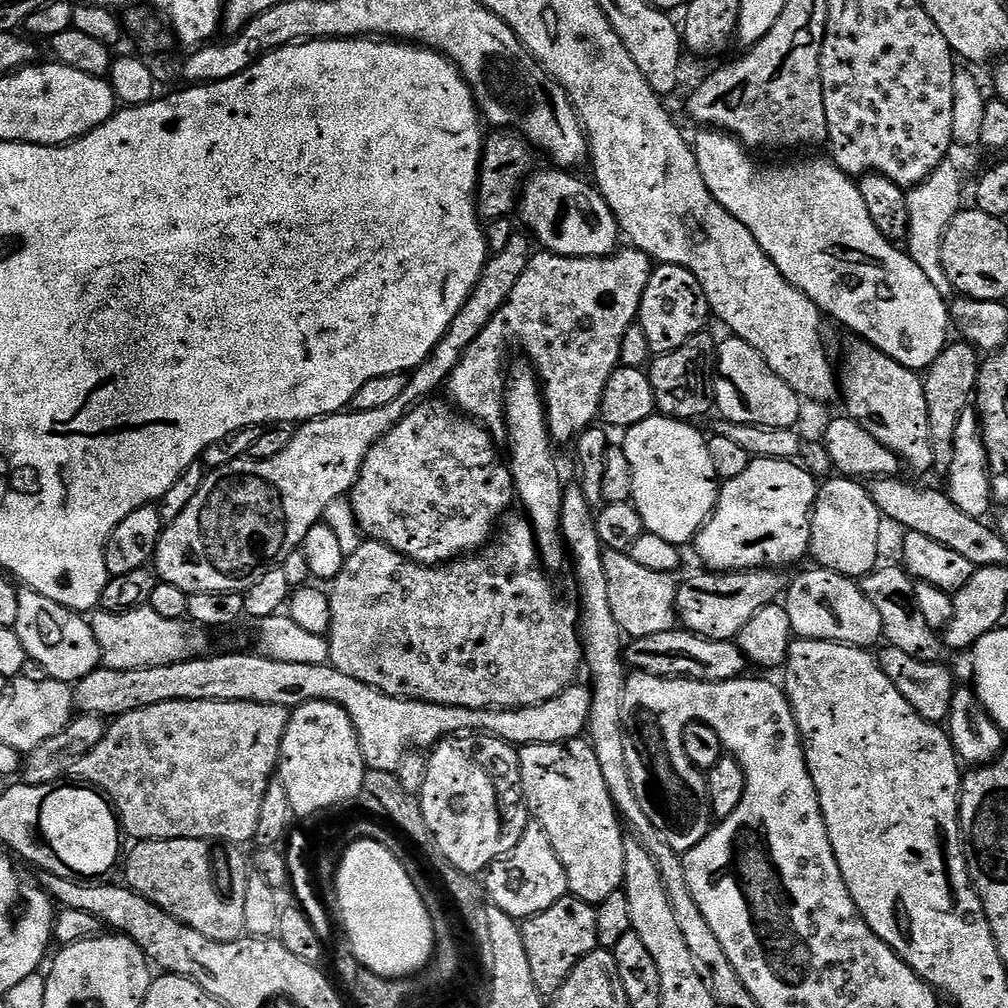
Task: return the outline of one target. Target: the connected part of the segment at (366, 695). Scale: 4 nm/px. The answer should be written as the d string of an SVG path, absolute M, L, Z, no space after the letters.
M224 652L221 656L201 654L190 660L174 662L170 666L146 666L138 670L114 670L103 666L95 668L86 678L74 685L74 704L81 713L105 718L125 716L134 710L142 710L146 706L158 706L158 702L206 702L221 700L222 702L262 702L266 706L282 706L294 709L299 704L311 700L321 700L338 705L354 722L354 730L358 734L358 742L362 746L362 758L365 769L394 772L400 768L402 758L412 750L431 750L442 740L461 734L487 734L504 740L513 746L525 744L564 744L568 740L578 740L585 735L592 706L591 687L582 686L577 682L570 685L562 694L550 698L550 702L542 702L525 708L463 708L462 706L446 706L425 700L404 700L401 696L391 696L385 692L374 690L374 686L366 686L366 682L358 682L358 678L350 678L350 674L342 674L330 662L318 666L306 666L303 662L278 662L274 658L252 652Z

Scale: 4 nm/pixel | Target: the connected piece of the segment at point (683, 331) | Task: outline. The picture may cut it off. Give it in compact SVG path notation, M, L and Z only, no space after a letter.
M660 264L653 267L650 282L642 294L638 317L638 323L642 326L642 330L646 330L646 342L650 342L652 353L663 354L678 350L678 346L682 346L690 338L694 338L694 334L705 331L707 324L704 323L707 320L710 320L708 299L698 282L698 278L694 278L694 274L690 274L690 270L686 270L677 264Z

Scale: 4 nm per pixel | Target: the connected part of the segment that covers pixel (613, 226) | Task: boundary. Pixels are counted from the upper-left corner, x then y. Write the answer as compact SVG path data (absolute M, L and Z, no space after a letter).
M552 170L556 172L533 171L528 177L521 193L518 205L518 216L524 219L527 231L540 239L539 247L554 256L610 256L617 251L622 240L622 233L610 206L602 198L599 188L579 180L576 174L568 170Z

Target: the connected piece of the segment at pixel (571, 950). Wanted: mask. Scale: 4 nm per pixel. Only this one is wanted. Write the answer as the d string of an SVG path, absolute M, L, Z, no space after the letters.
M571 894L566 895L554 902L550 910L542 910L542 914L530 916L523 921L520 933L526 946L526 958L530 958L534 986L538 986L545 997L551 998L562 982L566 982L570 970L574 970L574 966L578 966L578 962L598 946L596 905L582 902Z

